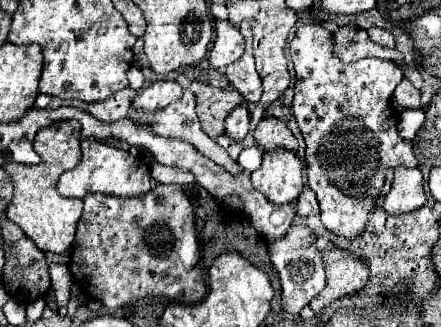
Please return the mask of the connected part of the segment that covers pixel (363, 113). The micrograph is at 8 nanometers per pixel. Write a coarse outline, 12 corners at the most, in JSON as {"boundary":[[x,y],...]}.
{"boundary":[[331,33],[291,41],[291,109],[321,223],[355,239],[399,137],[393,61],[333,55]]}

